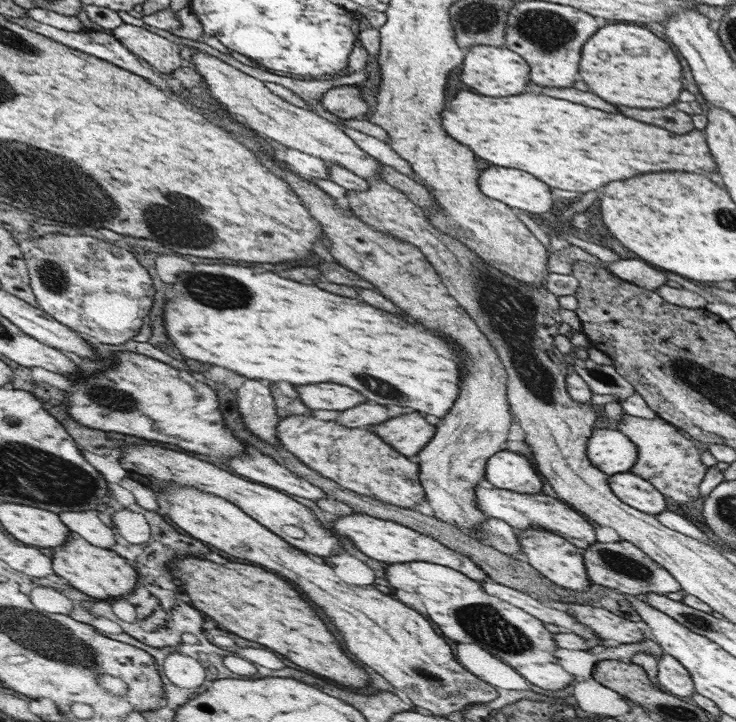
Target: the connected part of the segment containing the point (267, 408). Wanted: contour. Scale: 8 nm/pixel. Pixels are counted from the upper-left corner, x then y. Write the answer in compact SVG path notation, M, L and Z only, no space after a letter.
M246 380L244 386L238 390L238 406L243 424L249 431L254 432L269 448L282 448L277 438L277 425L280 418L276 415L276 406L274 406L274 400L272 400L272 394L270 394L270 386L278 386L278 388L290 386L290 390L294 388L292 384L286 384L286 382L268 384L264 380Z

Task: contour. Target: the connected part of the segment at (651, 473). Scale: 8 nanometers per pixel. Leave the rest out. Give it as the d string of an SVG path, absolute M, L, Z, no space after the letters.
M627 415L618 429L625 434L637 448L637 459L629 470L640 478L644 478L655 486L663 495L672 498L678 504L688 504L699 497L699 486L704 479L707 467L702 462L702 454L694 445L693 439L688 439L663 418L641 418Z

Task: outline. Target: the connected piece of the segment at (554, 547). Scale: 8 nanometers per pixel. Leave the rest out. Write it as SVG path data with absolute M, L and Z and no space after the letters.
M536 527L516 530L516 533L521 551L528 558L528 564L541 572L546 578L564 589L576 592L576 594L585 594L588 592L588 588L593 586L585 569L583 554L580 553L582 550L574 546L569 540Z

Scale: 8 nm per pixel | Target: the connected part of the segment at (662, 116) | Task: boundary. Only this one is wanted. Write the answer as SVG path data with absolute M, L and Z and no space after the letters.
M616 106L624 116L630 116L638 122L646 122L646 124L656 124L662 126L674 134L686 134L690 132L692 126L692 119L686 112L680 110L642 110L642 108L628 108L628 106Z

